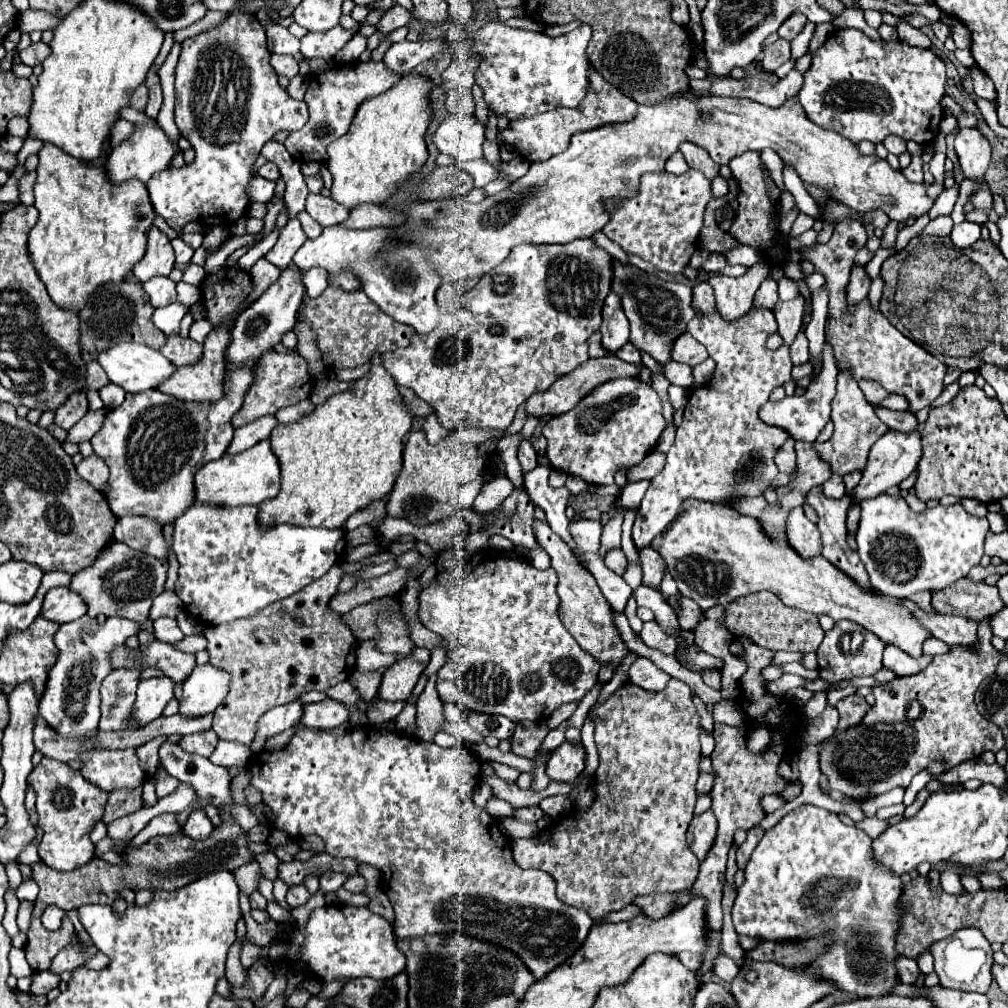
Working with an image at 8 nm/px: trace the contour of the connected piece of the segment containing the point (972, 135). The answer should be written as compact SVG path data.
M960 128L954 148L964 175L984 181L984 173L990 165L990 143L986 137L977 128Z

